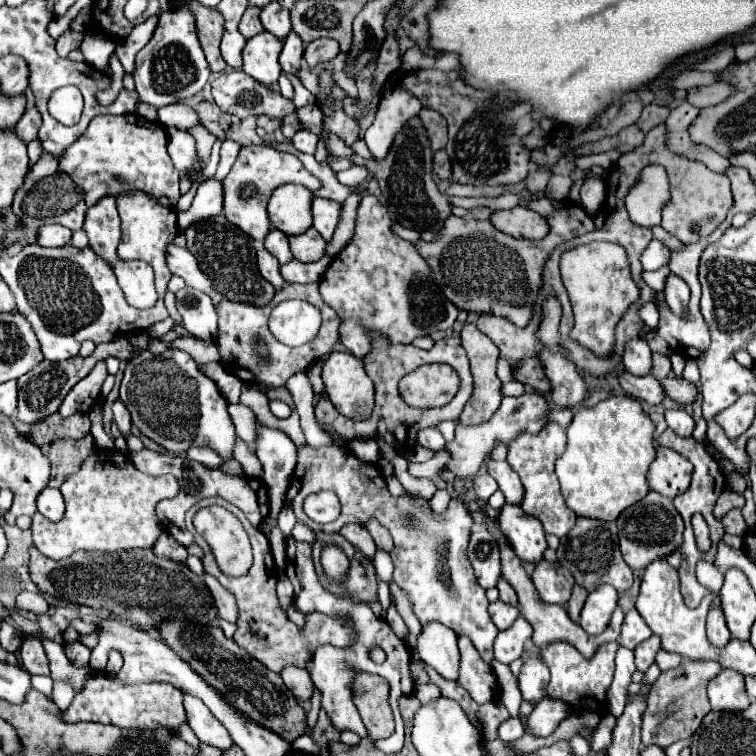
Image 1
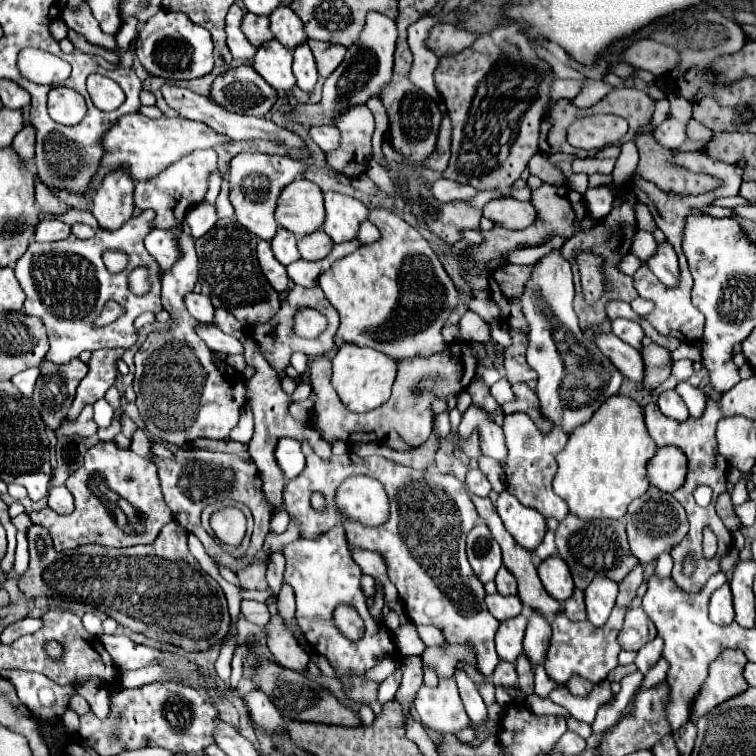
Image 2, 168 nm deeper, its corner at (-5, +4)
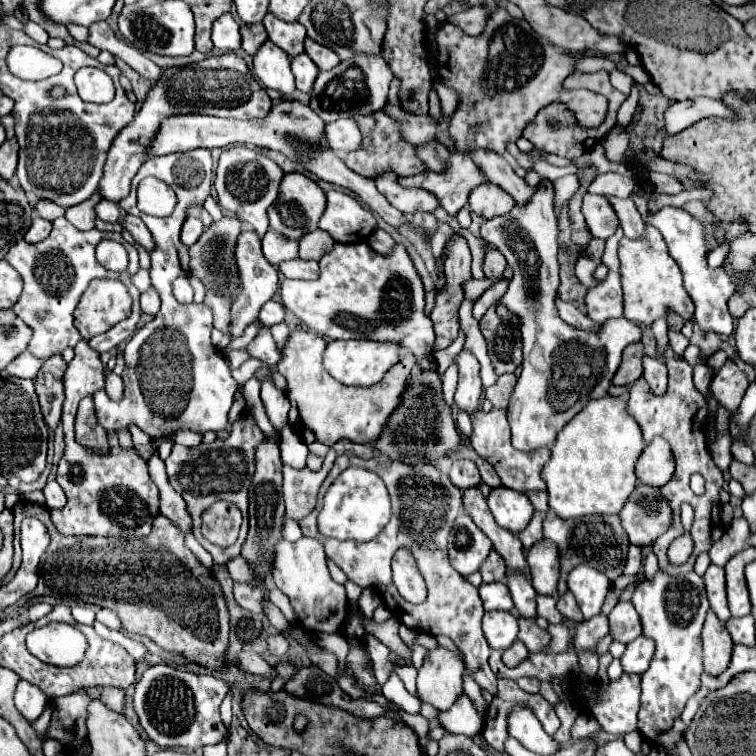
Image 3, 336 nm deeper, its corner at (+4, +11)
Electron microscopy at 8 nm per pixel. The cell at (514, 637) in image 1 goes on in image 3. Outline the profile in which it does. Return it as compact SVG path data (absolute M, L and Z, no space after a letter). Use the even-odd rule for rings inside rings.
M485 612L483 616L483 632L493 650L505 650L517 640L517 616L513 612Z

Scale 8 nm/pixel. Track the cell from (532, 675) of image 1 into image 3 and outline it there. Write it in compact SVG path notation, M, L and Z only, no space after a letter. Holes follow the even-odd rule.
M507 572L507 586L511 590L513 602L515 602L515 610L519 612L521 618L535 618L537 616L537 608L535 608L535 598L537 592L531 586L531 580L523 574L513 574Z

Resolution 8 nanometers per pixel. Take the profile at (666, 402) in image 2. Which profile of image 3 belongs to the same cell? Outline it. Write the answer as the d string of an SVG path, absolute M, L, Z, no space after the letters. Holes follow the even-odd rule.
M645 356L643 358L643 378L647 380L647 384L651 386L655 396L665 394L667 390L667 366L663 360L653 358L653 356Z

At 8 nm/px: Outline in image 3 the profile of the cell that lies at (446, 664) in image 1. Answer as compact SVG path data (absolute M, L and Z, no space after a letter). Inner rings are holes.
M461 694L447 712L441 712L439 722L445 726L447 732L465 734L469 738L483 730L483 718L467 694Z

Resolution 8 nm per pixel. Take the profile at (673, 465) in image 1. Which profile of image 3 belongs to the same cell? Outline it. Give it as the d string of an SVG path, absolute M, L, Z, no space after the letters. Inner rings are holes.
M653 438L641 452L635 464L637 478L649 486L665 486L673 478L675 460L669 448L669 442L663 438Z

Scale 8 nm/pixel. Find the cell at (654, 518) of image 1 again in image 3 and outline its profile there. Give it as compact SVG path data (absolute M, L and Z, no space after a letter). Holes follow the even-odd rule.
M637 484L629 500L625 502L621 514L621 526L625 528L629 542L637 546L651 546L661 532L667 532L673 522L673 510L659 488Z

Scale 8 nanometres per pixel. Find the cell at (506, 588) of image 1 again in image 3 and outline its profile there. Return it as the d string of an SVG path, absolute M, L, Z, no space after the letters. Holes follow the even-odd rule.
M493 550L487 560L483 562L481 566L481 576L483 576L483 582L505 582L505 576L507 576L507 566L503 562L503 558Z

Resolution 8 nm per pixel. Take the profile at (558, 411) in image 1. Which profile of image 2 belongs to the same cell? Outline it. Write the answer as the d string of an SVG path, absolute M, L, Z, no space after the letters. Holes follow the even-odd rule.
M526 383L512 385L512 391L514 391L514 399L504 403L502 411L504 413L524 411L530 417L534 417L534 421L536 421L536 425L538 425L538 429L542 433L548 433L550 431L550 423L546 423L546 419L540 419L540 415L538 415L538 397L536 397L536 393Z

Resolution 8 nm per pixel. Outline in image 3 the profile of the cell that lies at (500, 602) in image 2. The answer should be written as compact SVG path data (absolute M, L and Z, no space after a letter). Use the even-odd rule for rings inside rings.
M493 582L493 584L481 584L479 594L483 600L485 610L511 610L513 600L507 584L503 582Z

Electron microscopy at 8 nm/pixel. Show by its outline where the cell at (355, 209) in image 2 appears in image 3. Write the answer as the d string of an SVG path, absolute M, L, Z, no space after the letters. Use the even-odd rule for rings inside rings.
M327 190L327 208L319 220L319 228L329 232L335 242L365 242L375 226L373 212L355 196Z

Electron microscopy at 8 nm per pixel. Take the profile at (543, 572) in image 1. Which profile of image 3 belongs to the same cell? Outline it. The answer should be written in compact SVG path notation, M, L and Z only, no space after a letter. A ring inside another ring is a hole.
M551 540L537 542L529 554L527 564L531 572L533 588L539 594L557 594L557 582L559 582L559 556L557 546Z

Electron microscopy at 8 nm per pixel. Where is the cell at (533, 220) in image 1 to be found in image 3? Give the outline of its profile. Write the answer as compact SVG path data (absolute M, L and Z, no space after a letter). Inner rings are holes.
M481 184L469 196L471 210L481 218L495 218L515 206L515 200L495 184Z

